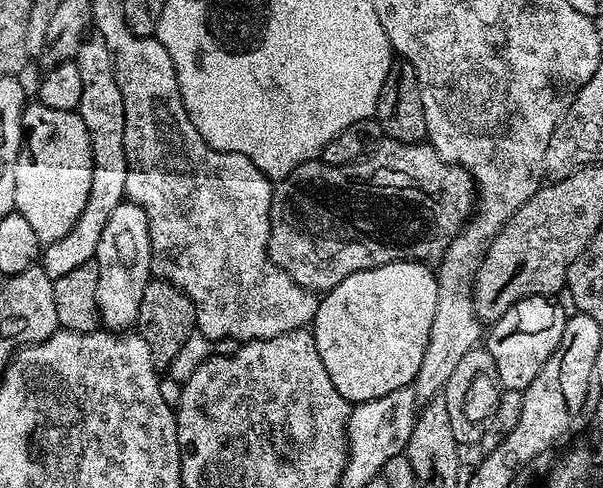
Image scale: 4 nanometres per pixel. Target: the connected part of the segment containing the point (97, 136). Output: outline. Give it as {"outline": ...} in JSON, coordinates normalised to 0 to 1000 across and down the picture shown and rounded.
{"outline":[[[144,80],[131,98],[123,129],[134,145],[134,211],[128,227],[141,252],[141,268],[148,268],[154,375],[148,375],[148,408],[141,408],[141,432],[134,432],[134,449],[121,457],[121,473],[95,490],[95,498],[70,504],[68,541],[75,564],[86,572],[134,547],[134,539],[158,533],[161,498],[167,498],[167,473],[174,473],[181,441],[187,441],[187,432],[194,432],[194,424],[207,410],[207,211],[201,203],[201,178],[194,178],[191,164],[184,107],[171,84]]]}

